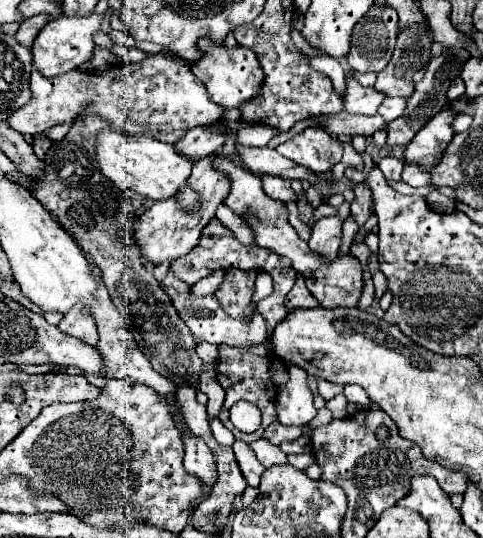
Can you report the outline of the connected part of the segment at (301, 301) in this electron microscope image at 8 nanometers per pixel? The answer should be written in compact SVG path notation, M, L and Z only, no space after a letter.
M297 278L295 286L291 288L291 292L285 298L285 306L287 306L289 312L291 310L297 310L297 308L317 308L319 306L319 300L307 290L305 280L303 278Z

